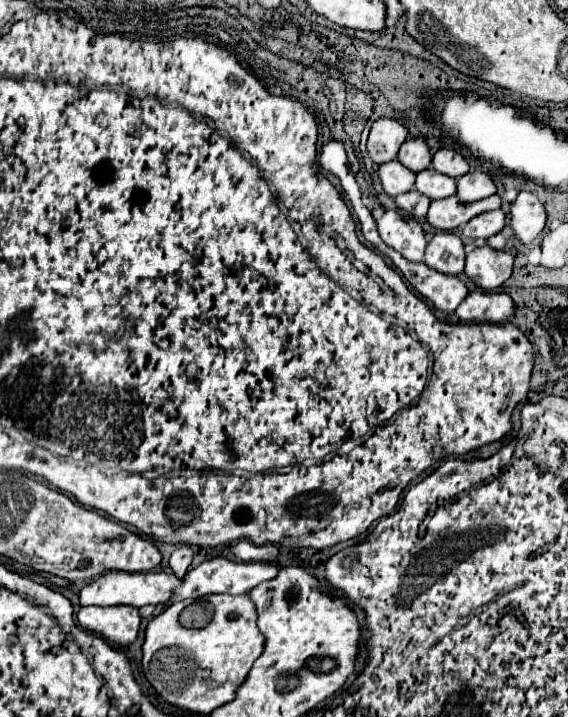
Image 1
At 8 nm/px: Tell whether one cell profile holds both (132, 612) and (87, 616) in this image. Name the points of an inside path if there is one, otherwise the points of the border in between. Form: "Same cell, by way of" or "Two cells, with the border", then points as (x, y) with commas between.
Same cell, by way of (109, 617)

